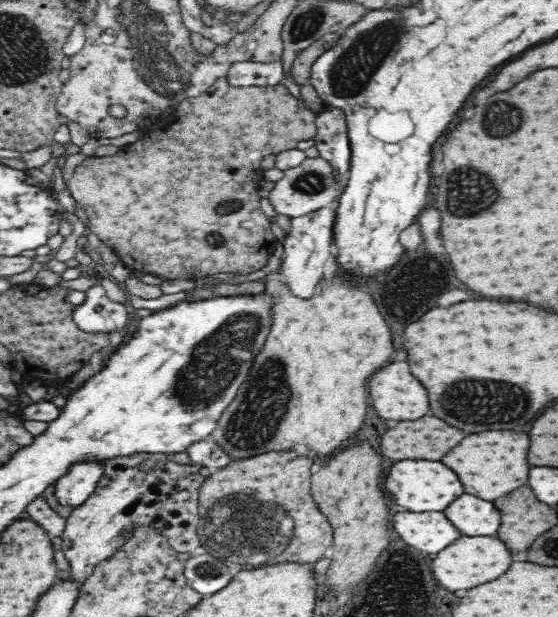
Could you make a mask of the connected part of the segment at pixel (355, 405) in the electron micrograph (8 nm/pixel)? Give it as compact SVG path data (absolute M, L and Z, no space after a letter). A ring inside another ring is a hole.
M338 272L332 278L320 280L320 294L316 292L316 296L308 300L292 296L287 282L281 277L268 279L265 284L266 294L276 302L272 308L272 330L264 348L256 356L256 362L252 362L247 379L240 385L235 399L226 407L216 430L211 432L210 439L215 440L232 459L250 458L268 450L290 450L294 444L314 448L314 452L322 456L332 454L358 432L366 418L368 378L382 368L394 352L390 326L374 304L372 294L362 290L348 274ZM262 432L268 434L266 440L254 440L262 438L258 436Z

